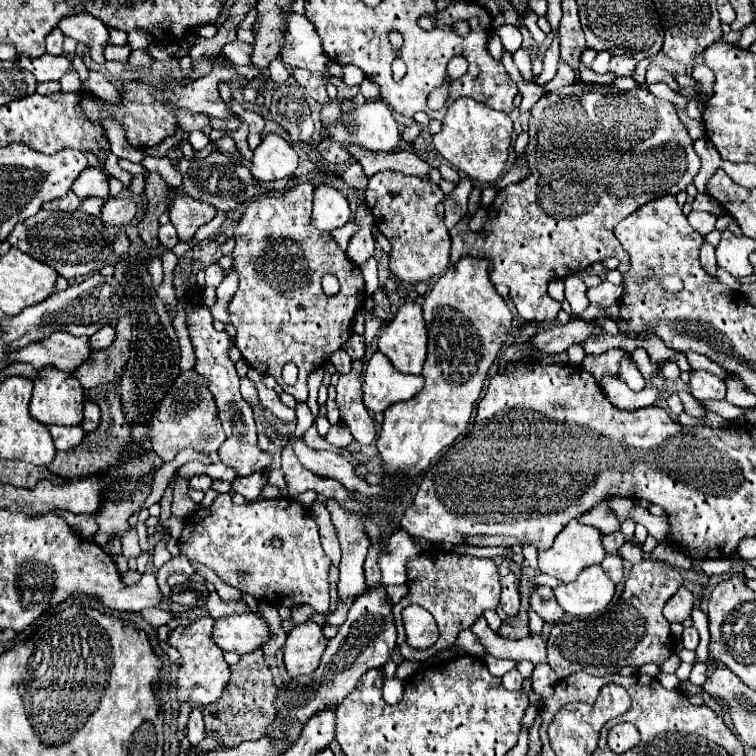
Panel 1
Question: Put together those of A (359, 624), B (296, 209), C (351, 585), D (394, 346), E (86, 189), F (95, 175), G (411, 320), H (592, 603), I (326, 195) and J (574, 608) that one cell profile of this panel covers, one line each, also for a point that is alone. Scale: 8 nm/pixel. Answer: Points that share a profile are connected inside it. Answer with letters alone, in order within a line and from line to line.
A
B
C
D G
E F
H J
I

